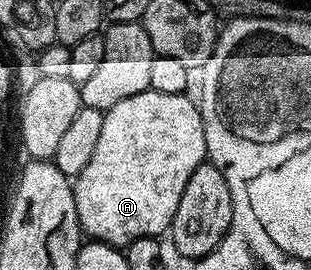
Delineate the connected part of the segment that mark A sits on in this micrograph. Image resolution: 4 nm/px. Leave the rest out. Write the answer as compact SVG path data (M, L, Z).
M141 91L136 97L124 97L120 105L112 105L112 109L104 112L100 142L92 153L92 161L73 180L78 220L91 240L124 249L140 237L158 237L161 231L169 232L188 177L207 158L202 112L199 104L188 96Z

